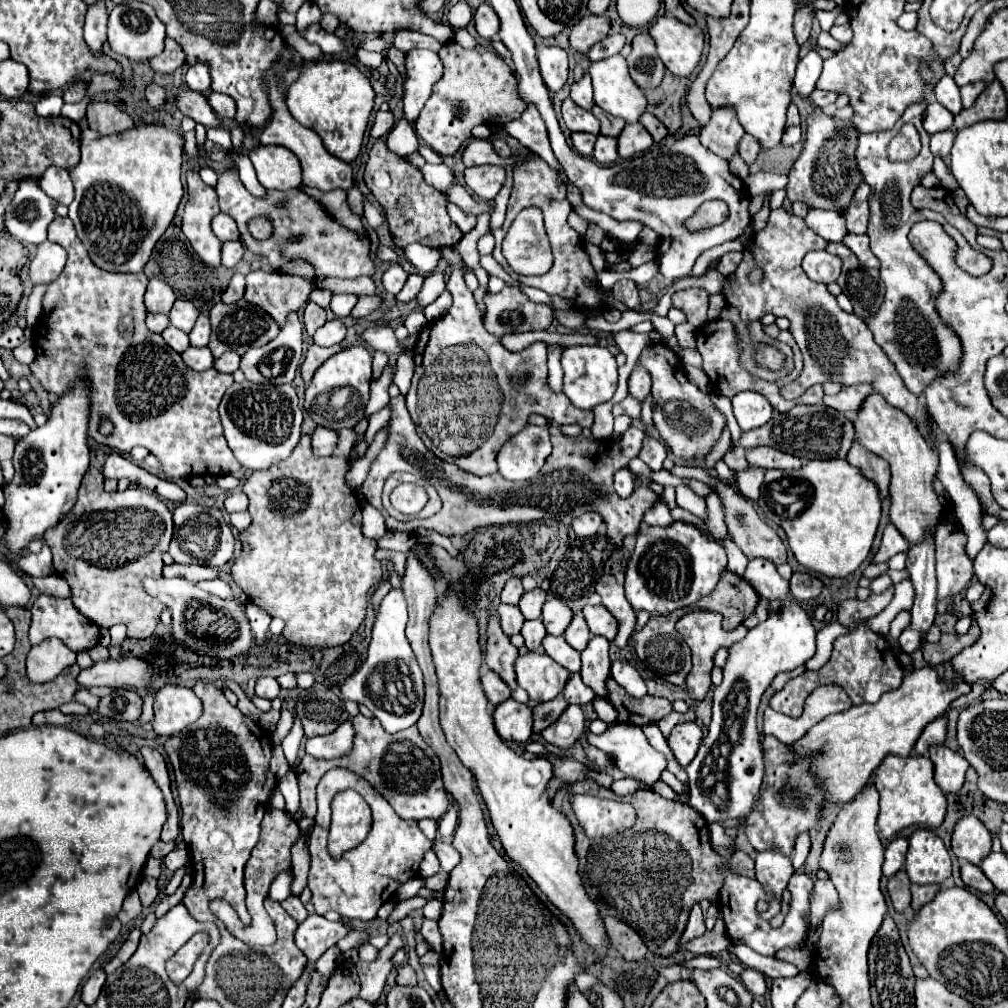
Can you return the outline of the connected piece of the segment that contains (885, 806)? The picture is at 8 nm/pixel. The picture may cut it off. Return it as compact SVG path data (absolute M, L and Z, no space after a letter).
M888 754L888 758L884 758L884 762L876 768L874 784L880 794L878 828L884 838L894 838L906 826L938 828L942 824L946 814L946 796L934 782L934 766L930 758L916 754L900 758L896 754Z

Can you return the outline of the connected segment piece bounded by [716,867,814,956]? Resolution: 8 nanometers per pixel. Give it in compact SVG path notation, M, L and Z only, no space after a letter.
M726 867L722 870L722 874L724 874L724 886L718 894L716 906L720 910L720 916L724 918L726 934L728 934L732 944L746 944L764 956L774 956L780 948L786 948L786 946L802 946L804 944L804 932L806 932L806 920L804 918L810 910L810 894L812 894L812 886L814 886L812 878L808 878L806 874L794 874L790 878L790 882L788 882L790 910L784 918L784 924L780 928L772 928L756 912L756 902L760 900L760 897L765 897L764 889L761 884L758 884L758 880L730 874Z

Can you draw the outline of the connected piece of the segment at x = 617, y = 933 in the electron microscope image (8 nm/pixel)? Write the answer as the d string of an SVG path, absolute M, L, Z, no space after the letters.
M606 916L604 922L606 922L606 930L608 930L612 946L620 952L624 960L628 962L644 960L648 948L644 946L644 940L640 938L640 934L636 934L636 930L628 928L618 918L612 918L612 916Z

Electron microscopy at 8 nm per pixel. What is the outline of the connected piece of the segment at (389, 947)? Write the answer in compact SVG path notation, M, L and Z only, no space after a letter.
M398 934L390 937L388 944L382 948L376 960L372 962L358 962L356 969L360 976L360 998L368 1000L370 1004L376 1004L378 996L382 994L388 970L392 970L392 956L396 954L396 950L402 948L402 940Z

